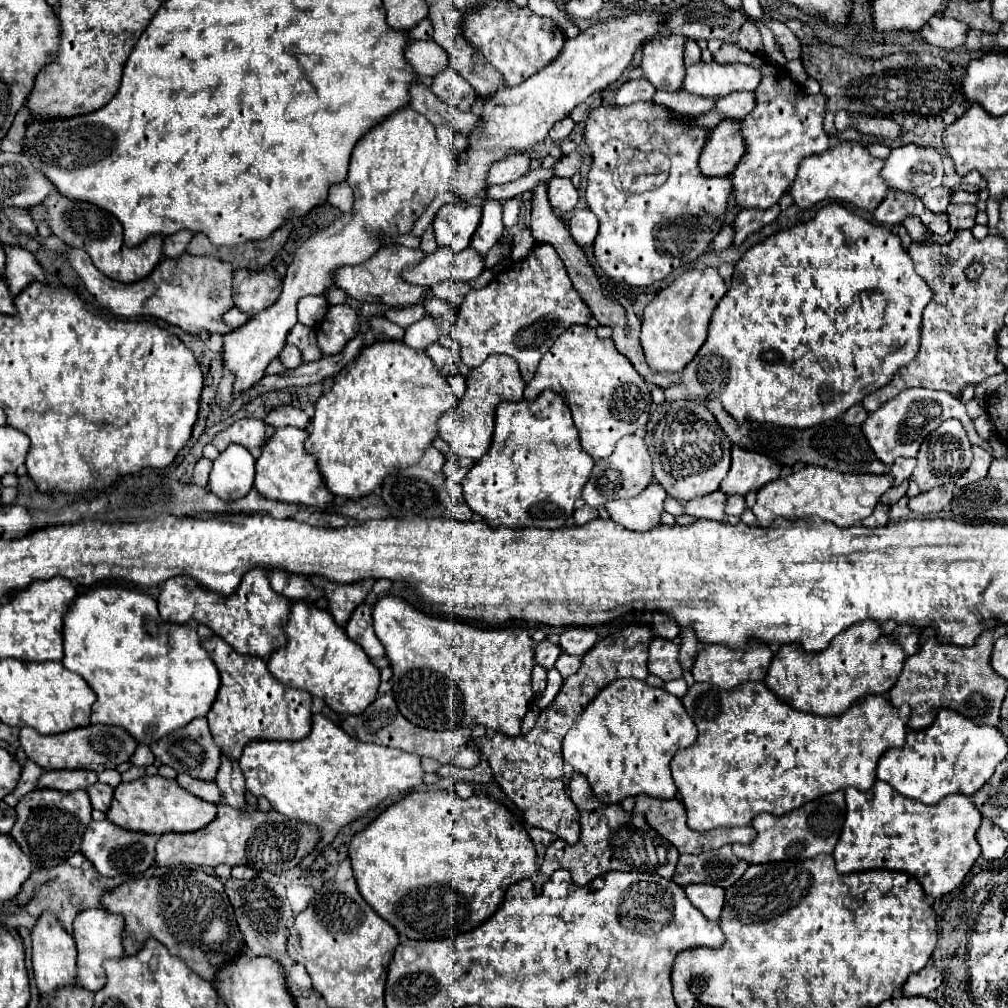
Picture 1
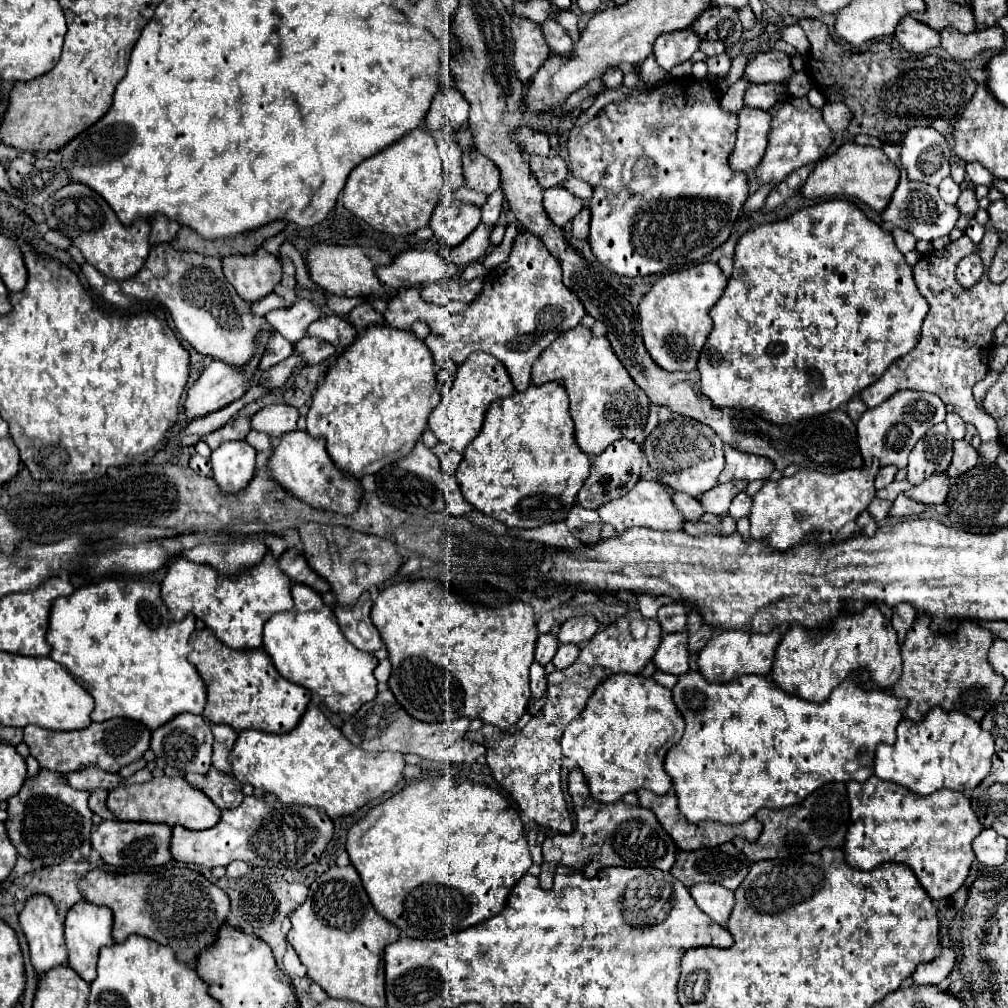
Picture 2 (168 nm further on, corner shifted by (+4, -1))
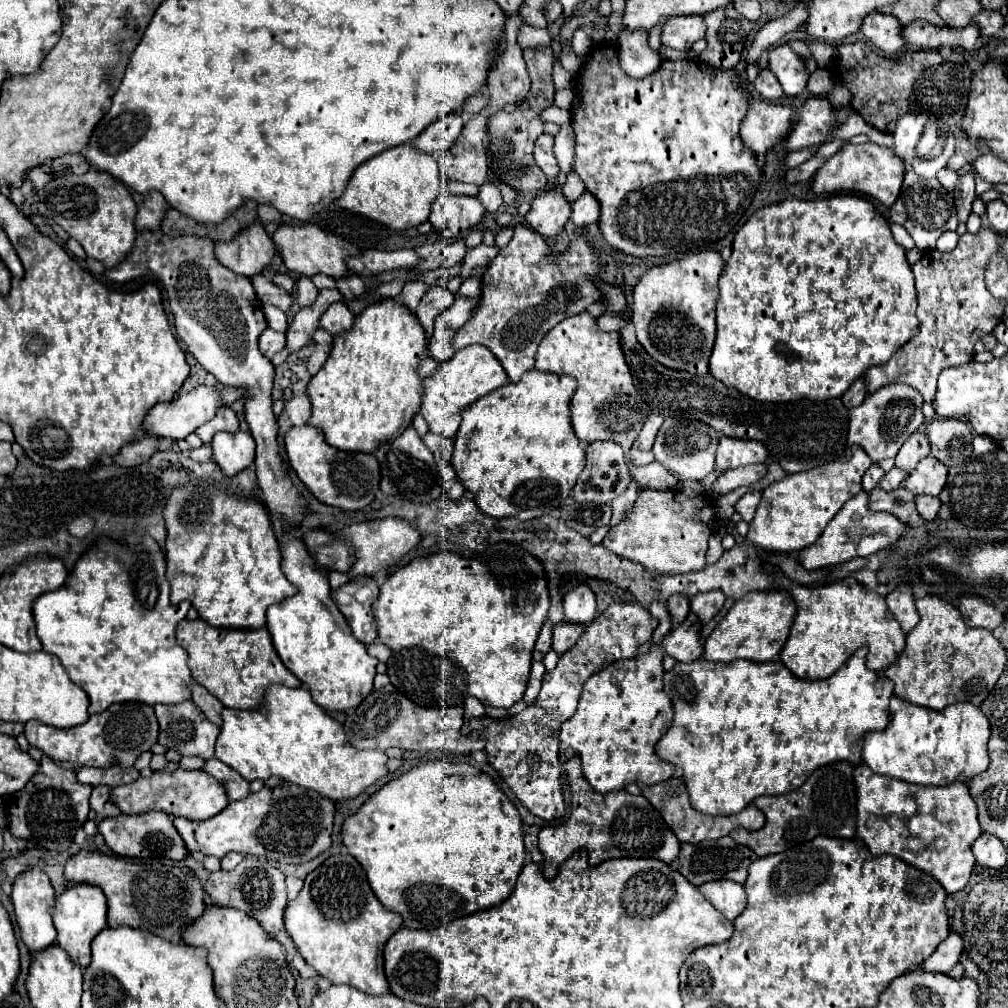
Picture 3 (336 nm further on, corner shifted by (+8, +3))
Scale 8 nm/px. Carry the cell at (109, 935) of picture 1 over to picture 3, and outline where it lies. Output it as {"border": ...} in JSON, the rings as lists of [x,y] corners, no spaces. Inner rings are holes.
{"border":[[[75,884],[65,888],[65,892],[55,896],[53,920],[57,928],[57,944],[77,962],[81,968],[87,968],[91,962],[91,940],[107,926],[107,900],[99,886]]]}

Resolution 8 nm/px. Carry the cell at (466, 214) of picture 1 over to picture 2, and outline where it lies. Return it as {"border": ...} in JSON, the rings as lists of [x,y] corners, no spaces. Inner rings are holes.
{"border":[[[441,200],[431,216],[433,234],[447,246],[461,244],[481,222],[481,210],[457,200]]]}

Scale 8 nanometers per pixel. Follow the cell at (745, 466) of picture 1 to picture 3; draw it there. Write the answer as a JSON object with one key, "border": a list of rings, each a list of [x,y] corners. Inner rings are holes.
{"border":[[[721,436],[717,448],[717,470],[731,470],[737,466],[759,464],[767,460],[767,448],[757,440],[739,440]]]}

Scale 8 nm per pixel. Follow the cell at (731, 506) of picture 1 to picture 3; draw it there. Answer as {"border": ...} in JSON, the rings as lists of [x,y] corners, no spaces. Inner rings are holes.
{"border":[[[751,490],[751,492],[743,494],[739,498],[739,502],[735,504],[735,510],[741,514],[741,518],[745,522],[751,522],[753,520],[753,514],[755,514],[755,508],[757,508],[759,500],[761,500],[761,492],[759,490]]]}

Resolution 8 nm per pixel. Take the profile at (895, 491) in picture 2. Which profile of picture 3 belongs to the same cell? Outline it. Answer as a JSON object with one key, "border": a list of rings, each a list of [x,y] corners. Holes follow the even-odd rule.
{"border":[[[891,468],[883,478],[881,478],[881,482],[879,482],[879,486],[883,488],[883,490],[893,490],[893,488],[899,488],[899,484],[903,482],[903,478],[907,476],[907,472],[905,470],[899,470],[899,468]]]}

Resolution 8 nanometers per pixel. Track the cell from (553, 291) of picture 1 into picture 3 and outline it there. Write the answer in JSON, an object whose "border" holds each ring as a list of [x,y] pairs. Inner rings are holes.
{"border":[[[517,224],[513,240],[499,250],[483,272],[481,302],[465,326],[457,330],[453,340],[455,350],[469,344],[483,344],[503,364],[511,382],[521,380],[521,376],[535,366],[535,352],[543,336],[565,320],[567,312],[569,316],[579,314],[601,298],[601,292],[593,282],[593,278],[599,276],[599,256],[583,236],[571,240],[565,252],[553,256],[539,234],[529,226]]]}

